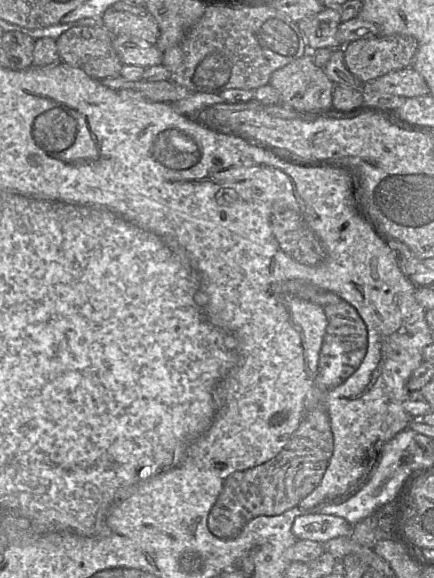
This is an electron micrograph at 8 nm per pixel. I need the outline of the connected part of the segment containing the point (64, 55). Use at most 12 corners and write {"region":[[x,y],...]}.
{"region":[[102,21],[57,39],[59,61],[97,80],[123,64]]}

